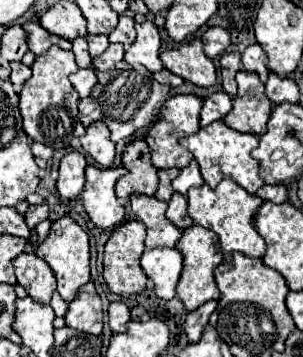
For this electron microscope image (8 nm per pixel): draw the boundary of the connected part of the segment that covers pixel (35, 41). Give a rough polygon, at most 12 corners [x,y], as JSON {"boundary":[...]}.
{"boundary":[[24,23],[34,55],[52,45],[72,49],[68,39],[48,33],[40,23]]}

